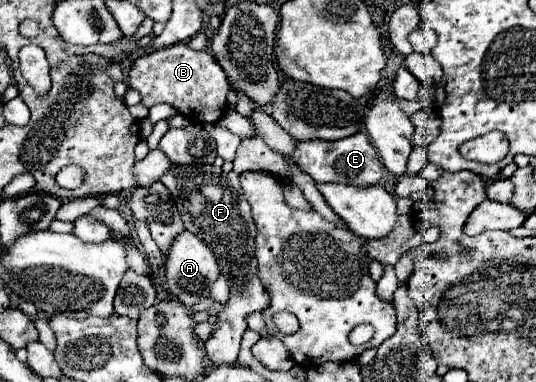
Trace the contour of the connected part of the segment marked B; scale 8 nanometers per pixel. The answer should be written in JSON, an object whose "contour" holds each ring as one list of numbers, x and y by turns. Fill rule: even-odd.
{"contour":[[174,44,136,58,128,74,128,86,140,92,144,106,152,108,154,104,166,102,182,112,184,118,198,120,200,124,212,124,222,118,226,110,226,94,230,90,226,72,218,66,212,54,206,50,196,52,186,44]]}

